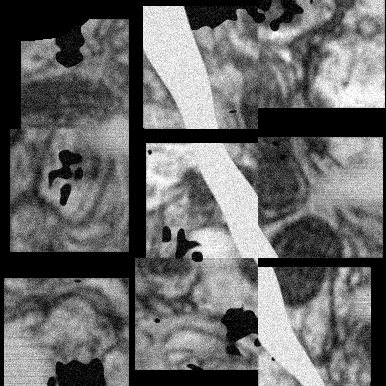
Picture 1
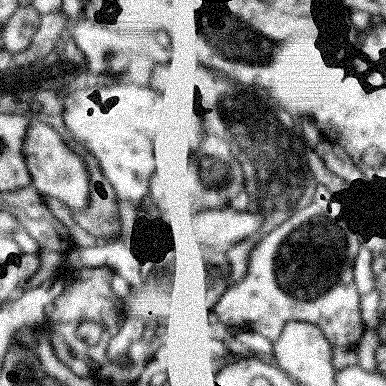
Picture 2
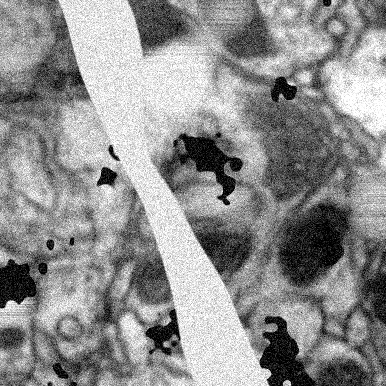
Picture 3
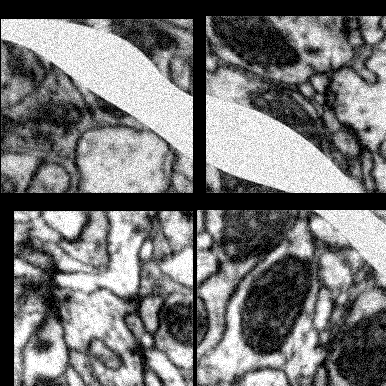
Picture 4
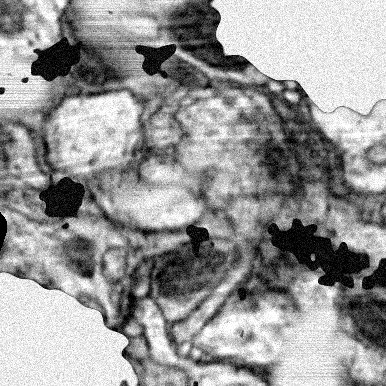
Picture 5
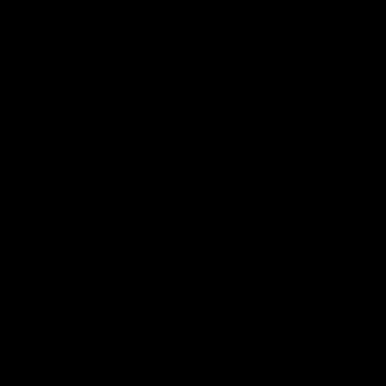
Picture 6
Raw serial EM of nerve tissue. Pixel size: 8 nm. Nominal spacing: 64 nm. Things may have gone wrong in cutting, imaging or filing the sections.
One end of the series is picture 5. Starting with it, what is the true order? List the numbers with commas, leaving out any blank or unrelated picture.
5, 3, 4, 2, 1

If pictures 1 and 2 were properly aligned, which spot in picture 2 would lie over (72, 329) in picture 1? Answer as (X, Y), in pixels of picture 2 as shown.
(89, 307)

